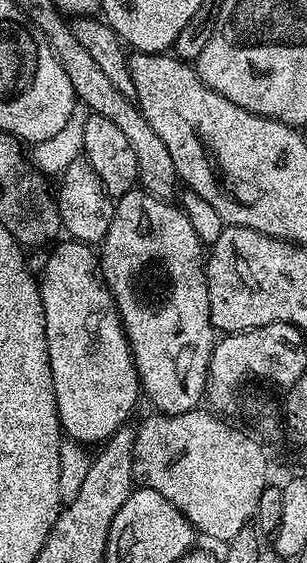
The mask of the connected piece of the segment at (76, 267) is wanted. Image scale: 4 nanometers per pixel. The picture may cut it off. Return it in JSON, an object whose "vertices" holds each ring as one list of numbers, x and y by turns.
{"vertices":[[63,238,51,250,43,264,39,293,45,310,45,342,57,398,59,426,74,443,99,446,130,421,127,419,135,403,141,400,139,375,115,300,111,297,107,283,103,281,103,273,99,271,96,249,90,244,82,244,80,240]]}

